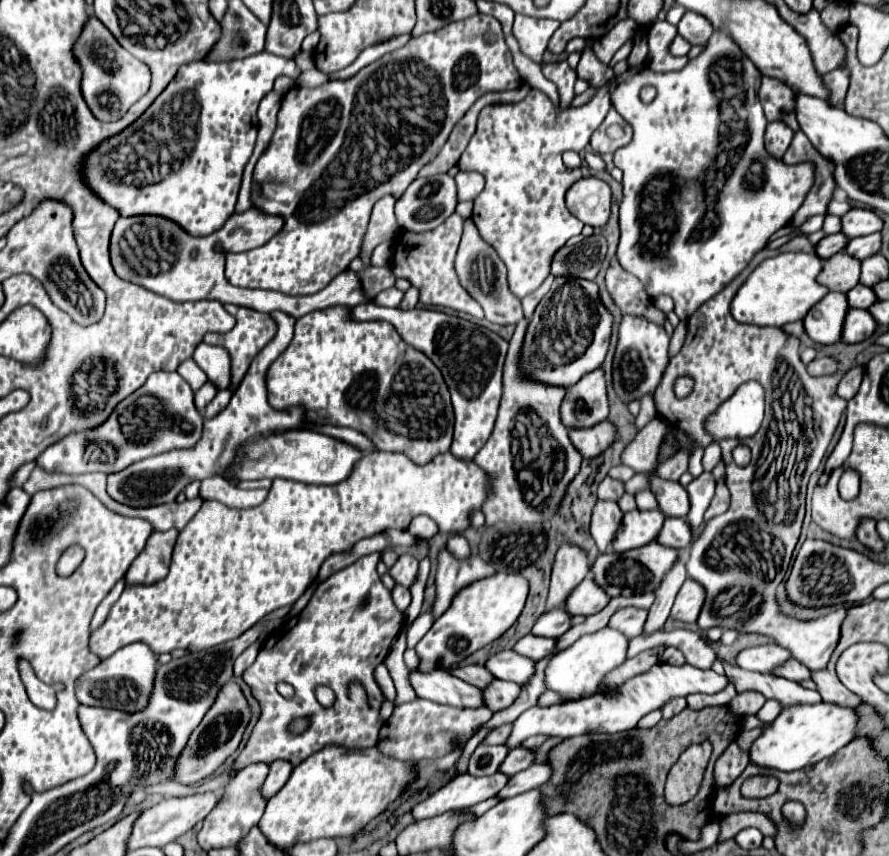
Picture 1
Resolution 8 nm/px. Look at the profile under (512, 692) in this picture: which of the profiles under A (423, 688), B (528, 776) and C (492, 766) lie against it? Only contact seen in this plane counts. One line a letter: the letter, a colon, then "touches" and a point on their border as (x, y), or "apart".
A: touches (483, 697)
B: apart
C: apart

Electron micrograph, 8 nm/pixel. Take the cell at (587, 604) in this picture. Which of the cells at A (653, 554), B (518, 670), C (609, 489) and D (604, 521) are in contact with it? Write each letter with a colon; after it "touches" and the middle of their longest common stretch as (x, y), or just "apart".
A: touches (600, 586)
B: apart
C: apart
D: apart

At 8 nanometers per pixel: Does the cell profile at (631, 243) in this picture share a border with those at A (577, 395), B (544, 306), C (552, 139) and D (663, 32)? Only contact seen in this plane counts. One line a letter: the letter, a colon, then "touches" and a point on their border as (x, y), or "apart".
A: apart
B: apart
C: touches (609, 94)
D: touches (667, 71)

